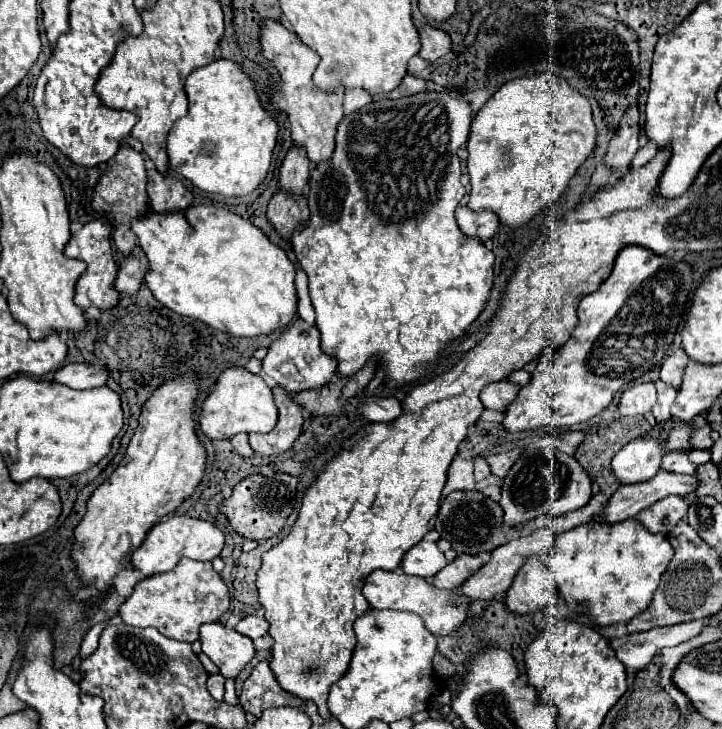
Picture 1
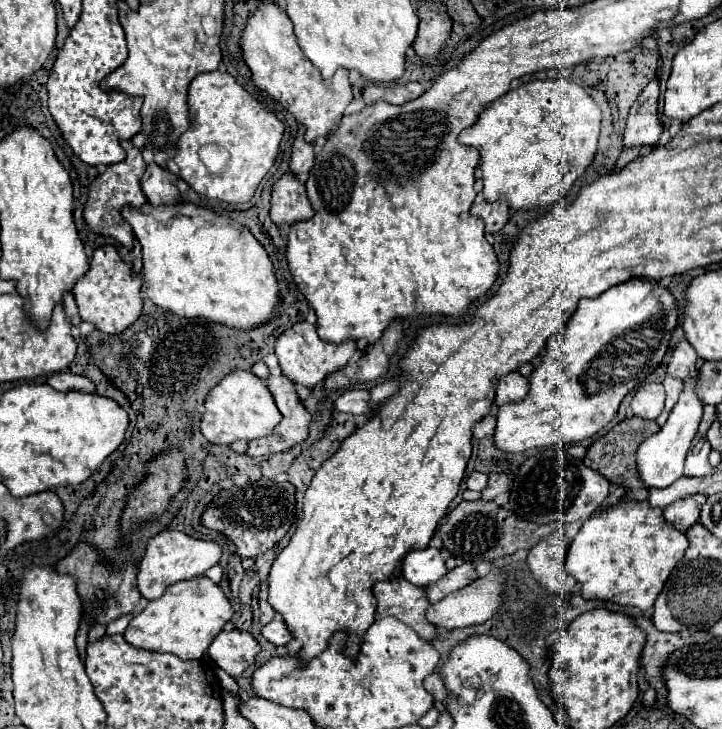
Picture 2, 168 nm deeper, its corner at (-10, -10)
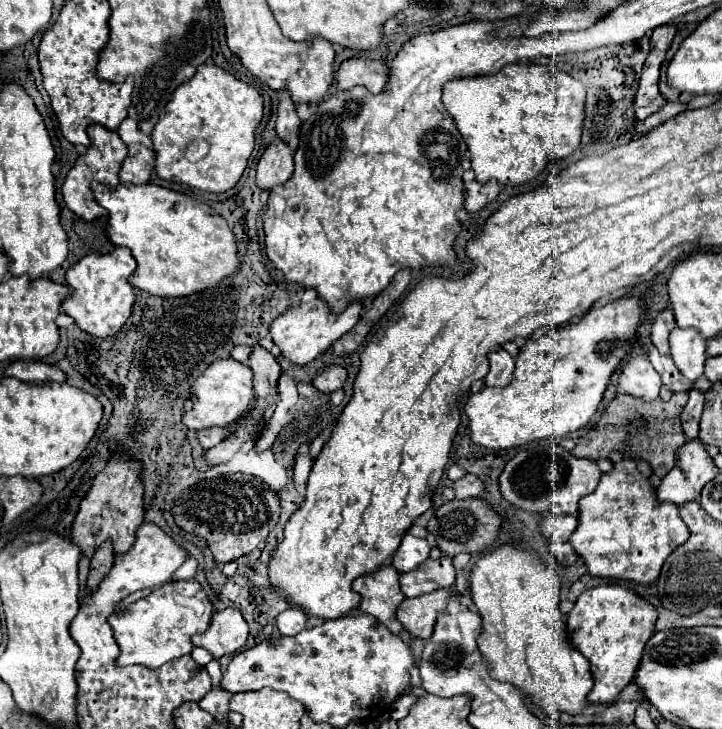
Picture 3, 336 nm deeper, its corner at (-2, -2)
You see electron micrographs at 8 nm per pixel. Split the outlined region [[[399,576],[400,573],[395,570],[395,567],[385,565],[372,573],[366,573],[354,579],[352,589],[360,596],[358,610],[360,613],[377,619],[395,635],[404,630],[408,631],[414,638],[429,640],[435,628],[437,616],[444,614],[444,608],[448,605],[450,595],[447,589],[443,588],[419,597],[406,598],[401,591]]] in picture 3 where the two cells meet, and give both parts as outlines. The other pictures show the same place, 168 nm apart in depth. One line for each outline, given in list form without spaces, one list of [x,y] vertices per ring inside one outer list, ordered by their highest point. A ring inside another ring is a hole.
[[[385,565],[358,576],[352,583],[352,589],[360,596],[359,612],[377,619],[395,635],[403,631],[396,619],[396,611],[406,598],[401,591],[399,576],[395,567]]]
[[[446,588],[415,598],[405,598],[396,611],[396,619],[400,626],[403,626],[403,630],[408,631],[414,638],[429,640],[437,616],[444,614],[449,598]]]

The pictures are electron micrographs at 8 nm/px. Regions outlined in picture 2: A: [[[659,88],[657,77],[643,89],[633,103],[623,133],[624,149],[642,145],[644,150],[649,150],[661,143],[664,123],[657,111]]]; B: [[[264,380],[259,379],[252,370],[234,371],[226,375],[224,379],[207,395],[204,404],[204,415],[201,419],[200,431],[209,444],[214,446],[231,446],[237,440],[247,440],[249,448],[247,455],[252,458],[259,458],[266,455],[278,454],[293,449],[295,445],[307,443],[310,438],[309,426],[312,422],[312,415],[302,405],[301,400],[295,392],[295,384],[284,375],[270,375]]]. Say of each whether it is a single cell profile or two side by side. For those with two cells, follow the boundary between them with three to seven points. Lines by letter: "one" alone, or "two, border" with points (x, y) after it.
A: one
B: two, border (266, 383), (281, 415), (281, 420), (268, 435), (252, 439), (248, 442)

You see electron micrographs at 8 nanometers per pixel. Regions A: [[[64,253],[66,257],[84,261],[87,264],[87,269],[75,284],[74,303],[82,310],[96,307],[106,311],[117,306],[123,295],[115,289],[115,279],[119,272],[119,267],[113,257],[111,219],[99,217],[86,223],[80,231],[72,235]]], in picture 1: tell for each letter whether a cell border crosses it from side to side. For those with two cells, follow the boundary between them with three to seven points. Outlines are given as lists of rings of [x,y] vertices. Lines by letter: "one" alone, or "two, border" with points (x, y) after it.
A: one

